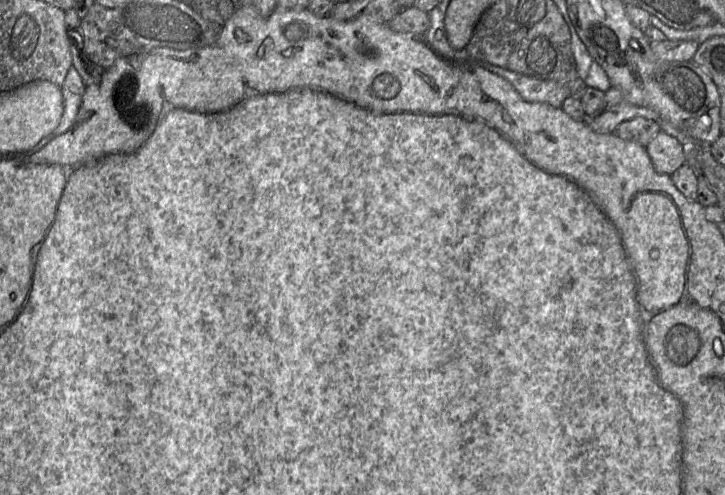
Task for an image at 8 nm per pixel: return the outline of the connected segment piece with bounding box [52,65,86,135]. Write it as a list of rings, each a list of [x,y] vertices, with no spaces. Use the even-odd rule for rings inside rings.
[[[73,65],[70,67],[61,88],[64,113],[61,122],[52,133],[54,135],[64,133],[73,125],[86,89],[80,73]]]

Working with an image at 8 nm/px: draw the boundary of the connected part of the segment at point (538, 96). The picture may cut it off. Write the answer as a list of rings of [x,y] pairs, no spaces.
[[[486,62],[477,63],[509,81],[521,97],[528,102],[546,103],[553,107],[561,107],[564,100],[571,96],[568,86],[560,82],[536,79]]]

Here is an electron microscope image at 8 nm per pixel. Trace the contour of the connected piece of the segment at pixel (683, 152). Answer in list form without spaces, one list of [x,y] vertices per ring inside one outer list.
[[[660,131],[645,146],[654,169],[660,174],[672,175],[687,161],[687,149],[677,139]]]

